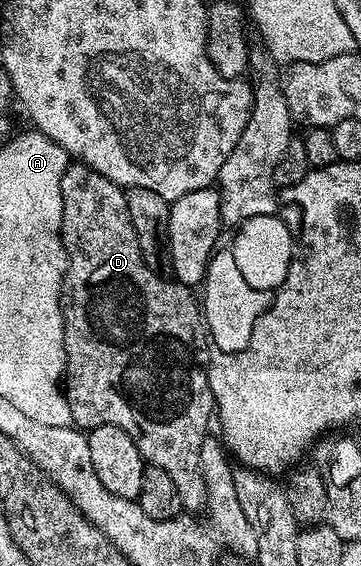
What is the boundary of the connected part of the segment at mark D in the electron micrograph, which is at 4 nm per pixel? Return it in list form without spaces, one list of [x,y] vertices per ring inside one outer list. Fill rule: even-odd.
[[[71,163],[61,179],[61,203],[63,204],[63,248],[67,251],[67,270],[63,276],[61,304],[63,306],[63,346],[67,363],[65,366],[65,396],[69,403],[72,422],[84,431],[90,431],[102,425],[121,427],[125,435],[137,443],[137,451],[141,451],[147,465],[161,467],[173,479],[177,487],[177,495],[181,495],[184,510],[199,511],[207,504],[207,488],[201,471],[201,443],[208,436],[207,424],[212,424],[215,396],[211,394],[211,382],[207,378],[209,364],[209,334],[205,324],[201,301],[193,294],[192,286],[182,285],[178,279],[168,279],[152,271],[141,255],[141,247],[137,239],[137,231],[133,227],[133,219],[129,215],[129,203],[126,192],[113,184],[105,175],[93,171],[88,165]]]

